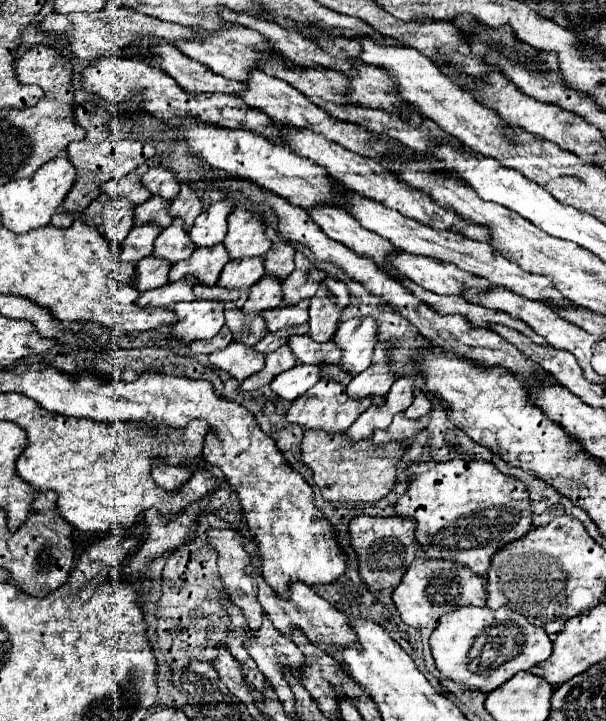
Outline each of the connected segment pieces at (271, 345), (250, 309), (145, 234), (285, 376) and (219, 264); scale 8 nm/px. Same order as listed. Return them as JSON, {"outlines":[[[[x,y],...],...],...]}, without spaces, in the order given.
{"outlines":[[[[304,324],[304,326],[300,326],[300,328],[282,328],[282,330],[274,332],[274,334],[268,332],[268,334],[254,346],[254,352],[262,354],[262,356],[268,356],[270,352],[274,352],[274,350],[278,350],[282,344],[286,344],[288,338],[290,338],[290,334],[308,334],[308,324]]],[[[262,276],[262,280],[258,280],[250,288],[250,296],[248,296],[242,312],[244,314],[260,314],[264,310],[278,308],[282,302],[280,284],[282,284],[282,280],[278,280],[274,276]]],[[[144,224],[134,226],[132,232],[128,232],[124,244],[120,246],[120,260],[122,262],[140,262],[142,258],[152,254],[152,244],[156,236],[160,234],[160,228],[156,224]]],[[[296,364],[294,368],[278,374],[270,382],[270,390],[276,392],[284,400],[296,400],[308,388],[312,388],[320,380],[320,366],[318,364]]],[[[216,244],[214,248],[196,248],[188,260],[180,264],[172,264],[168,272],[168,282],[176,282],[184,276],[192,276],[202,286],[214,286],[228,260],[230,260],[228,252],[224,250],[222,244]]]]}

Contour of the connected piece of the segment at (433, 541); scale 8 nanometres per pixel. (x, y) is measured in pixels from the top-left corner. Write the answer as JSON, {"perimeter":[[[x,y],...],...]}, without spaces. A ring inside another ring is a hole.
{"perimeter":[[[416,462],[406,492],[394,504],[398,516],[418,522],[416,540],[428,558],[452,560],[468,566],[478,576],[490,568],[490,560],[502,546],[518,540],[532,528],[530,498],[526,486],[514,476],[502,474],[488,462]]]}

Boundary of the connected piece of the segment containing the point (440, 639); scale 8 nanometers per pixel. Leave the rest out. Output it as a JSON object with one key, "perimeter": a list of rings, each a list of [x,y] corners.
{"perimeter":[[[458,608],[440,620],[430,636],[430,650],[440,674],[452,682],[480,692],[492,692],[516,672],[528,670],[546,660],[552,642],[542,628],[536,628],[510,608]]]}

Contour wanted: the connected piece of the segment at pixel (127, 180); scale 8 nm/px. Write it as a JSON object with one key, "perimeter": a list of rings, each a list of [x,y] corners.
{"perimeter":[[[132,174],[106,182],[102,186],[102,190],[112,198],[128,198],[134,206],[138,206],[150,198],[150,192],[142,186],[140,176],[132,176]]]}

